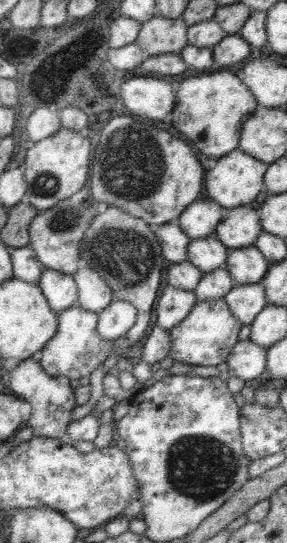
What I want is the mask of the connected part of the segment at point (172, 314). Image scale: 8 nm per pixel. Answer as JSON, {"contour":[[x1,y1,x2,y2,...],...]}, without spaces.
{"contour":[[167,284,157,301,157,309,155,309,157,327,169,331,175,328,177,323,181,323,189,315,197,300,194,291]]}

